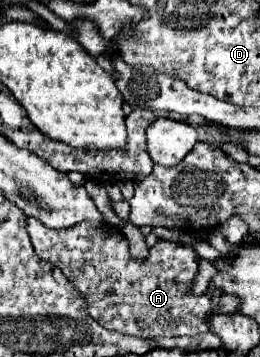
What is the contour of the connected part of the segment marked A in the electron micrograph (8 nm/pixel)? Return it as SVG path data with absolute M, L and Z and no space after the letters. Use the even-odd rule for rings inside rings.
M27 218L27 232L31 236L31 244L39 258L57 266L69 282L87 298L89 314L107 330L115 330L127 336L139 338L157 338L157 336L195 336L209 332L209 316L215 312L221 290L211 290L201 296L193 296L189 286L199 268L199 254L193 244L177 244L169 240L159 240L151 248L151 256L147 260L133 260L129 256L127 238L105 222L79 222L77 226L65 230L49 230L37 218Z

